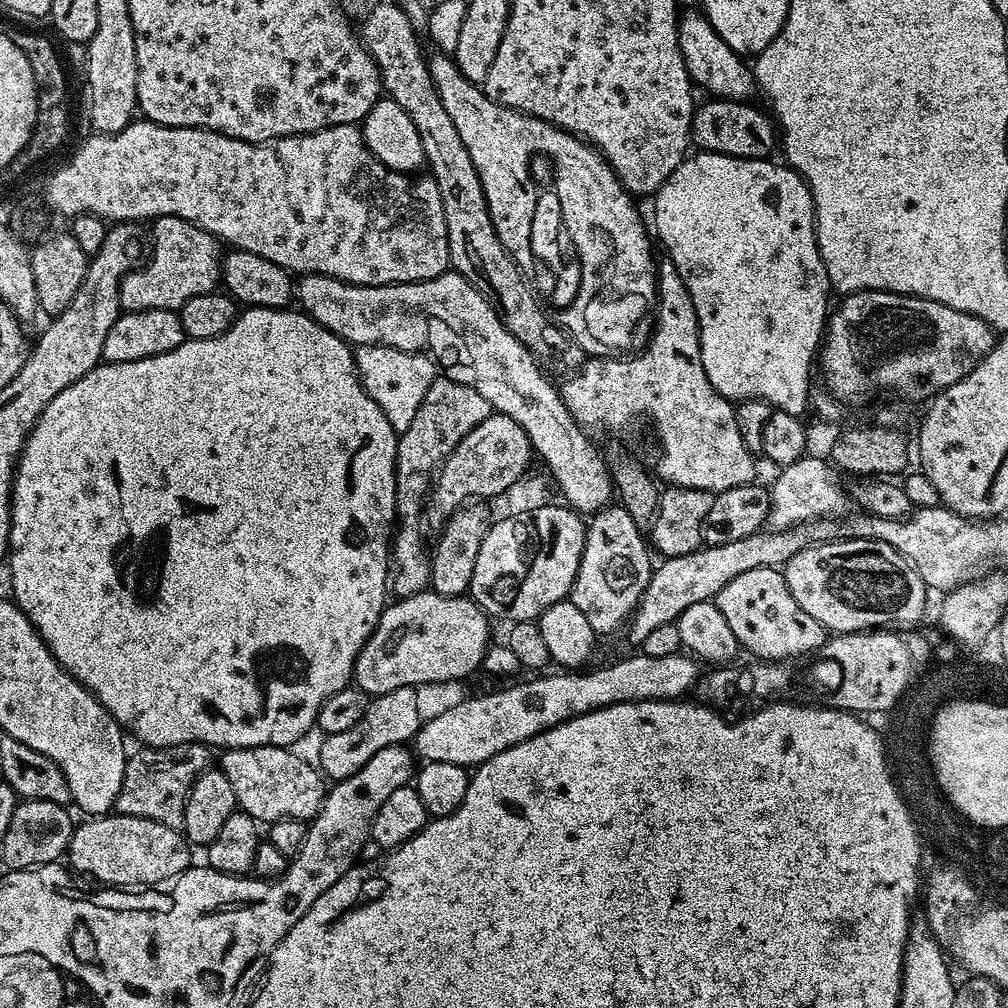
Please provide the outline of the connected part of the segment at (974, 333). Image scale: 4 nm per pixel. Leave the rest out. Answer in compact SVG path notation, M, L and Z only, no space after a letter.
M854 292L843 297L844 300L840 305L831 309L824 333L824 339L821 343L818 353L818 372L824 375L823 387L836 397L841 405L847 404L864 404L876 391L880 392L904 392L904 396L908 400L924 400L936 395L937 392L944 388L950 387L954 382L958 382L966 374L970 374L970 370L974 370L974 366L978 366L978 362L985 354L996 345L998 336L991 324L986 323L982 318L966 314L962 310L954 310L950 306L942 306L933 300L923 300L921 296L903 296L900 292Z

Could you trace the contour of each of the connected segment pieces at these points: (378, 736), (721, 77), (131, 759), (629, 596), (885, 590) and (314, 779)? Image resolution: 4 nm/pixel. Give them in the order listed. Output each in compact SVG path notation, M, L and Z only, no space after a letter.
M399 688L390 690L390 694L371 697L366 714L358 718L354 727L342 730L342 734L330 734L321 739L319 771L329 781L345 780L350 778L350 774L362 770L362 766L366 766L366 762L370 762L378 750L386 750L386 746L395 744L407 745L422 723L418 716L415 692L415 688Z
M703 11L688 12L679 17L676 25L678 30L678 46L688 71L688 78L693 85L702 87L716 98L725 100L747 101L751 92L754 92L754 72L746 65L745 57L738 55L710 26L708 17Z
M179 744L173 748L144 746L139 750L141 752L128 756L128 765L122 778L122 790L118 790L115 811L122 816L150 818L154 822L162 822L162 826L183 829L188 792L197 776L213 767L213 753L207 744Z
M622 506L604 507L587 521L584 529L582 562L574 578L570 599L574 602L574 606L578 606L578 611L585 616L586 622L590 622L590 626L598 634L616 632L619 628L621 631L631 620L632 613L635 612L650 582L654 571L654 560L648 557L650 548L646 543L645 533L643 536L640 532L643 532L641 525L636 524L634 518L630 518L630 514Z
M877 540L813 542L798 550L782 571L794 602L832 634L916 626L930 596L914 566L894 546Z
M291 747L229 748L218 756L218 768L230 778L239 811L257 822L282 818L311 821L324 805L326 780L315 763L307 764Z

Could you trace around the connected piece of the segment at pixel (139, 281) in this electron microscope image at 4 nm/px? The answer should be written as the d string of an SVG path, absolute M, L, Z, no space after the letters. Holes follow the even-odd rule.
M157 216L150 224L150 255L146 263L126 274L120 283L124 312L177 311L198 294L217 291L222 280L221 241L198 225L177 216ZM152 228L152 232L151 232Z

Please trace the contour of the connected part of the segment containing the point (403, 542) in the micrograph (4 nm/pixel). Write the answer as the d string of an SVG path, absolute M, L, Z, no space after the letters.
M438 378L426 390L426 398L422 398L422 406L418 406L418 414L414 414L414 422L405 432L399 433L396 442L396 515L398 527L390 544L390 588L397 597L413 596L429 587L432 557L430 548L424 545L424 536L420 533L420 511L425 511L426 497L430 485L445 458L452 453L454 446L478 426L486 417L491 416L494 409L478 390L470 386L462 386L462 382L454 382L447 378Z

